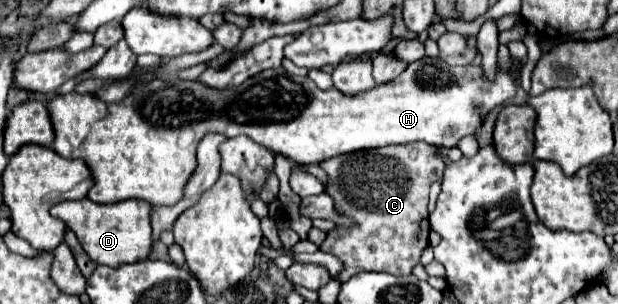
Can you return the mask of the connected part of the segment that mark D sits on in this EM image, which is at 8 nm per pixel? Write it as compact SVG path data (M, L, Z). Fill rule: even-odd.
M89 198L61 202L53 206L51 214L63 220L75 234L85 252L97 264L107 264L111 268L119 268L121 264L135 264L139 260L147 260L153 248L151 238L151 210L149 202L117 202L117 206L97 206Z

